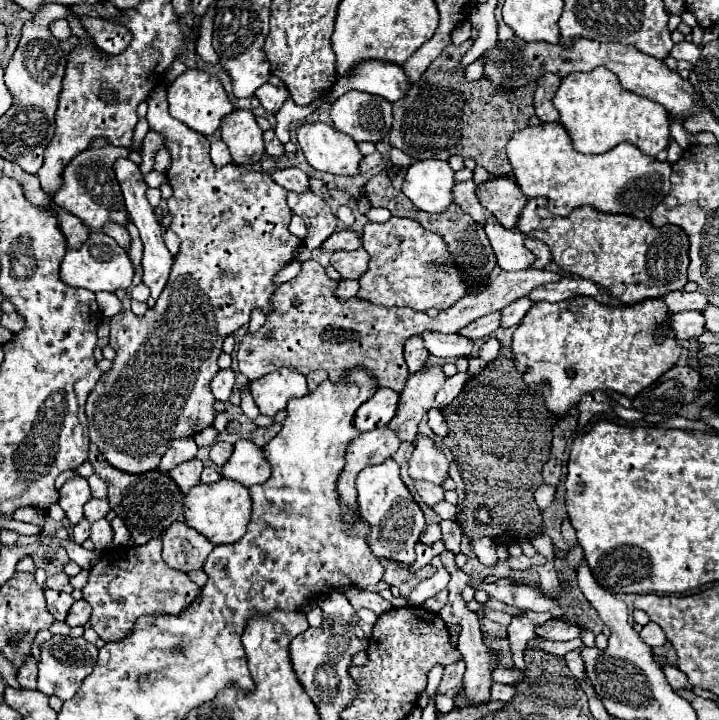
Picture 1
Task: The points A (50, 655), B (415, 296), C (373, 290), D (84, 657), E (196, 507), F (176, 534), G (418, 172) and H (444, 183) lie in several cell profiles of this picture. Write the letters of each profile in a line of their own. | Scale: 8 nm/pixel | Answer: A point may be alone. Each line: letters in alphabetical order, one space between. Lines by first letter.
A D
B C
E
F
G H

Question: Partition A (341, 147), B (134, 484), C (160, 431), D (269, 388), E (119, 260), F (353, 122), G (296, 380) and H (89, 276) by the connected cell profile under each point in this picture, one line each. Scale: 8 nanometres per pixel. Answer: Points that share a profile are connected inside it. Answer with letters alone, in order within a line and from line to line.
A
B
C
D G
E H
F

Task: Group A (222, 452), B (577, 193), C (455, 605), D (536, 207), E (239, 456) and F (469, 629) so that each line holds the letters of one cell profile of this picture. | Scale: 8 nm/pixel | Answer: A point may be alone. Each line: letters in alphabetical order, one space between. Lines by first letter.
A
B
C F
D
E

